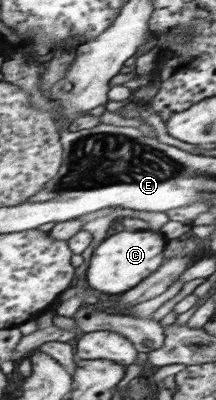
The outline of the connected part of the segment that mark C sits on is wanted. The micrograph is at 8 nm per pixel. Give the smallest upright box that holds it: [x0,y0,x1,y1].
[86,228,164,294]

